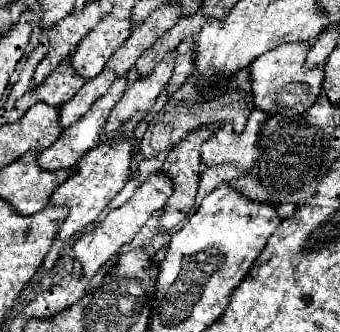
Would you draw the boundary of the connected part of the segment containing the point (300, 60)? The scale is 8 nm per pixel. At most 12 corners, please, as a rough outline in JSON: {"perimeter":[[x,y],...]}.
{"perimeter":[[308,42],[250,64],[254,108],[292,118],[316,102],[324,72]]}

